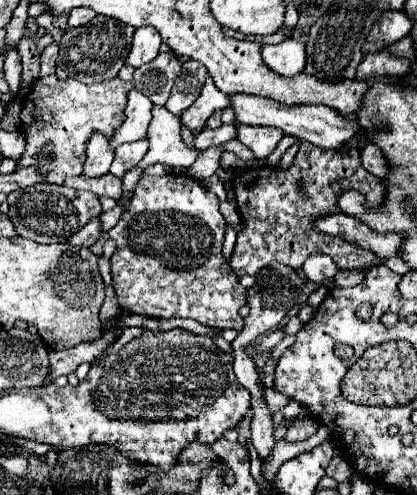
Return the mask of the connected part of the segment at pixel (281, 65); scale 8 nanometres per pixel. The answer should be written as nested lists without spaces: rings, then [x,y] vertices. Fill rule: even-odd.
[[[290,37],[278,45],[266,45],[262,49],[262,59],[272,71],[284,77],[292,77],[304,71],[304,65],[306,65],[304,43]]]

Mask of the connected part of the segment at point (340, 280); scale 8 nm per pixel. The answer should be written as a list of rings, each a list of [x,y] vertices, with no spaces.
[[[338,271],[334,275],[334,287],[354,287],[364,279],[366,273],[360,271]]]

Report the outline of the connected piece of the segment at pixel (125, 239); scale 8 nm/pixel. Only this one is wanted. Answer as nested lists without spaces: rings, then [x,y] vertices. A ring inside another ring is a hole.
[[[146,175],[134,187],[130,209],[122,213],[116,227],[100,235],[90,251],[102,255],[106,239],[118,243],[110,269],[124,311],[160,319],[186,317],[220,331],[240,331],[244,323],[238,309],[246,305],[246,289],[222,257],[224,229],[220,201],[200,181],[190,175]]]

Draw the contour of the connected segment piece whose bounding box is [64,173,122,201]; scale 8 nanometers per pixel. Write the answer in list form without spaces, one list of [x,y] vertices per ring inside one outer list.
[[[110,173],[102,175],[102,177],[96,177],[96,179],[90,179],[90,177],[72,177],[68,181],[64,181],[66,187],[72,187],[72,189],[84,189],[84,191],[92,191],[94,195],[102,197],[112,197],[114,201],[118,201],[122,197],[122,181]]]

